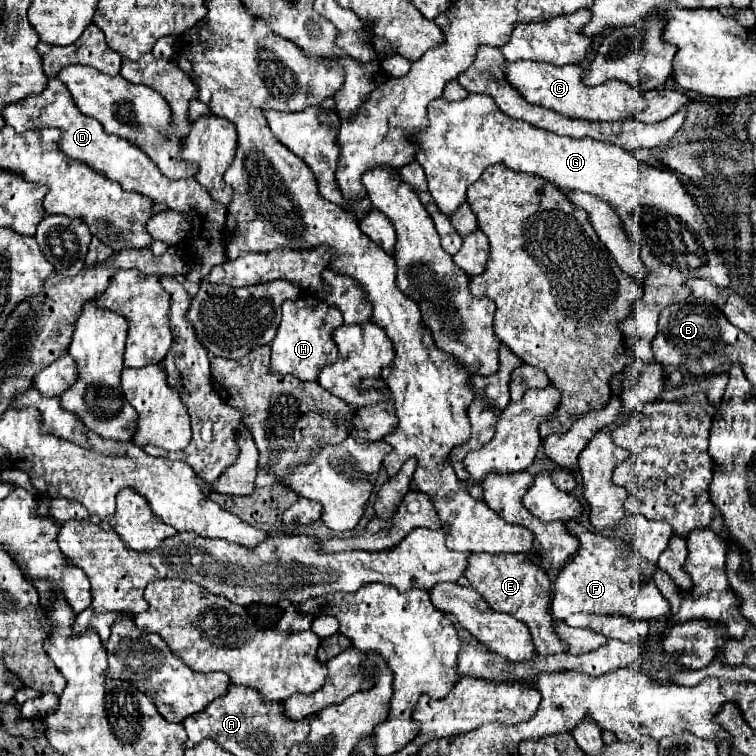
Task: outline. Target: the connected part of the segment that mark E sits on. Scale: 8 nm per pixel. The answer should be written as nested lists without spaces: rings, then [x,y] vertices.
[[[480,553],[480,555],[470,555],[468,559],[468,569],[464,575],[470,585],[484,597],[484,601],[498,613],[508,613],[516,619],[520,619],[522,623],[528,625],[530,635],[534,639],[534,647],[538,653],[560,653],[562,649],[562,641],[558,641],[554,629],[550,629],[552,625],[552,615],[548,613],[548,603],[550,603],[550,581],[548,575],[538,569],[528,557],[526,553],[498,553],[498,555],[490,555],[490,553]]]

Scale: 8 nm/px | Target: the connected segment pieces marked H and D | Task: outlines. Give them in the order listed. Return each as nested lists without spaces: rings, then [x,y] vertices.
[[[300,297],[296,301],[286,301],[282,305],[282,323],[274,341],[270,343],[272,373],[290,373],[300,381],[318,381],[320,371],[334,363],[338,357],[338,349],[332,341],[332,331],[342,325],[342,313],[338,309],[322,305],[322,301],[314,297]]]
[[[50,79],[48,85],[46,85],[46,89],[44,89],[42,93],[38,93],[38,95],[28,95],[28,97],[24,97],[22,101],[12,103],[12,105],[8,107],[8,111],[10,111],[8,115],[4,113],[6,123],[12,125],[18,133],[28,131],[28,129],[58,127],[58,129],[62,131],[62,137],[60,137],[62,151],[64,151],[68,157],[72,157],[72,159],[76,159],[76,161],[82,161],[82,163],[86,163],[88,167],[92,167],[94,171],[102,173],[104,177],[120,183],[122,189],[142,193],[142,195],[150,197],[152,203],[162,203],[162,205],[166,205],[170,211],[180,213],[180,215],[190,223],[190,231],[188,231],[190,237],[198,237],[198,239],[184,239],[184,249],[188,249],[188,253],[190,253],[188,257],[190,257],[190,261],[192,261],[190,271],[184,275],[184,279],[186,279],[188,283],[200,283],[200,279],[202,279],[206,273],[210,273],[212,267],[222,265],[222,263],[226,261],[224,228],[226,225],[227,208],[224,207],[222,203],[214,201],[214,199],[210,197],[210,193],[208,193],[194,177],[190,177],[190,179],[168,179],[166,175],[160,173],[160,169],[154,165],[154,161],[152,161],[142,149],[138,149],[138,145],[134,145],[134,143],[130,143],[130,141],[122,139],[122,137],[108,135],[108,133],[104,131],[104,127],[102,127],[94,117],[82,115],[82,113],[78,111],[78,107],[74,105],[70,93],[66,93],[66,87],[62,87],[62,81]]]

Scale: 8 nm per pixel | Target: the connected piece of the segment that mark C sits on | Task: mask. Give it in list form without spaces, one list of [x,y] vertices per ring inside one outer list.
[[[514,61],[504,65],[504,75],[508,83],[518,89],[518,93],[534,105],[552,109],[568,119],[586,119],[586,121],[618,121],[636,117],[644,109],[644,97],[640,91],[630,89],[630,85],[620,81],[608,81],[596,87],[582,85],[582,67],[580,65],[562,65],[554,67],[544,61]]]

